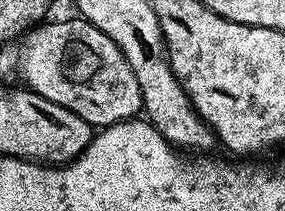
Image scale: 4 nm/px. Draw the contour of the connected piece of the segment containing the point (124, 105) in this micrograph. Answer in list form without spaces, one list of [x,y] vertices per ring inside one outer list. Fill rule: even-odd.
[[[48,20],[26,36],[23,58],[17,61],[17,69],[27,80],[26,88],[49,99],[49,103],[69,107],[73,115],[81,115],[92,127],[138,118],[143,109],[143,96],[133,67],[129,67],[125,55],[109,35],[85,20],[74,20]]]

